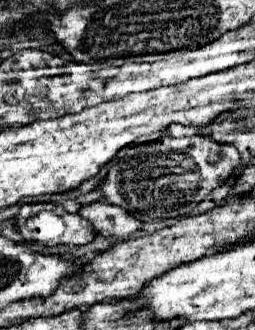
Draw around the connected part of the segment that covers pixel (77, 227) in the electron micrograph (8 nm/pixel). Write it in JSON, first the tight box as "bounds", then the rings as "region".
{"bounds":[51,210,95,246],"region":[[[61,210],[57,214],[61,216],[63,224],[65,224],[65,232],[59,238],[55,238],[51,242],[51,246],[55,246],[55,244],[77,244],[79,246],[79,244],[87,244],[95,238],[93,226],[79,214],[69,214],[65,210]]]}

